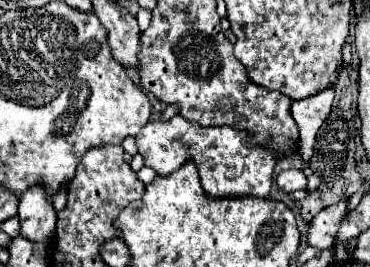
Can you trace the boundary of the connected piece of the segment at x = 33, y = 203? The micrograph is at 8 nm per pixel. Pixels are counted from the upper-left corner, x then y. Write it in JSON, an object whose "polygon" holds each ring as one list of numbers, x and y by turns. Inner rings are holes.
{"polygon":[[29,187,29,191,21,195,19,221,21,221,21,237,43,243,53,239,57,211,49,195,45,195,45,187]]}

